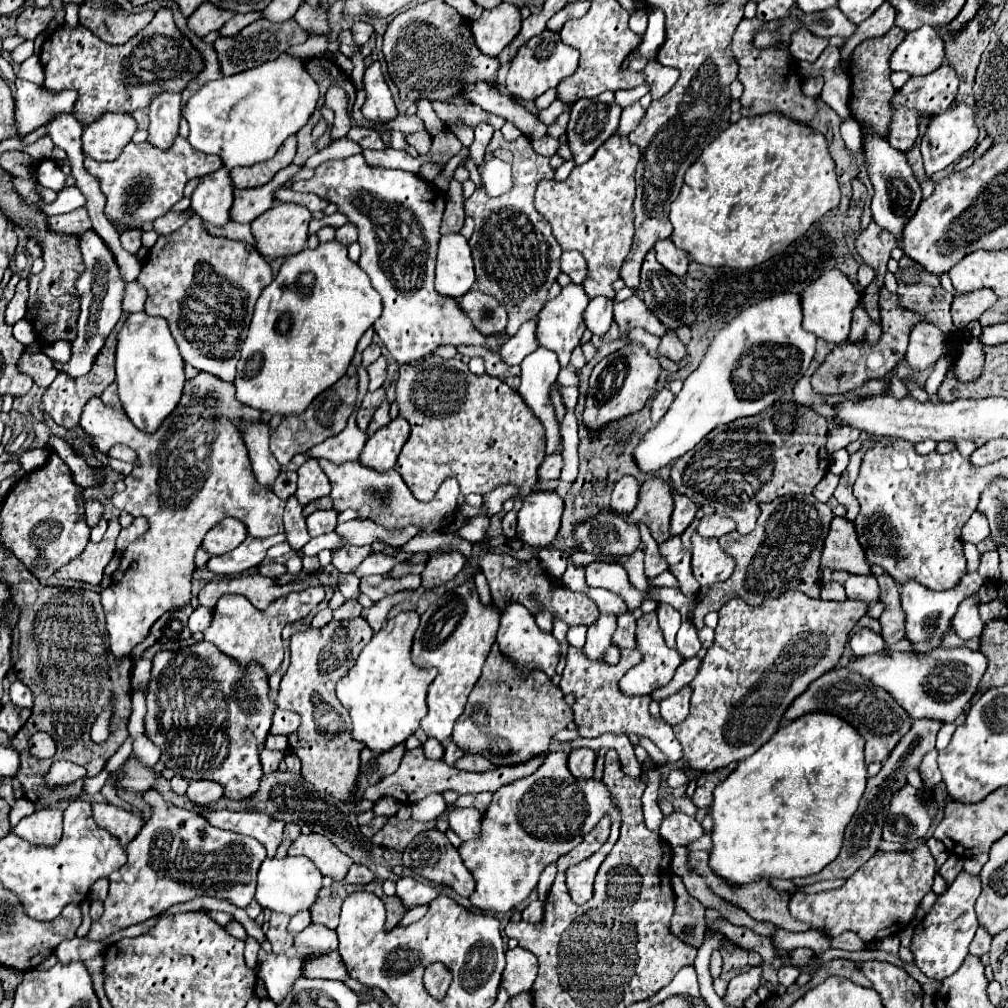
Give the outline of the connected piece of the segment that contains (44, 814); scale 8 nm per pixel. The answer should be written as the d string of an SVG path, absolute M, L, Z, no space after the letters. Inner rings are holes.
M38 809L24 817L14 829L14 835L30 841L32 845L56 845L62 837L62 811L60 809Z

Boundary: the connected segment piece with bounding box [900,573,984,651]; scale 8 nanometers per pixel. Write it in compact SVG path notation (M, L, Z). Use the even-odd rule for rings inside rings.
M966 573L964 581L950 591L932 591L932 589L926 589L924 585L918 585L918 581L908 581L906 585L902 585L900 601L902 601L902 609L906 611L906 637L910 641L914 641L914 651L936 649L940 643L940 637L948 629L958 605L966 597L974 595L982 585L984 585L984 579L978 573Z

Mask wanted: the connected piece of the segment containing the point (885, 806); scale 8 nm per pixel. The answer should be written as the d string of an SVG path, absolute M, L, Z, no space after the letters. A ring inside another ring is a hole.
M916 719L916 721L912 723L910 733L908 733L908 735L896 745L896 749L890 753L890 757L884 761L880 773L878 773L876 777L870 777L870 779L868 779L866 791L864 791L864 795L862 795L862 799L860 799L860 807L858 807L856 815L854 815L854 819L850 821L850 825L846 827L844 847L842 847L840 855L838 855L830 865L826 865L826 869L822 869L822 873L816 873L816 875L812 875L812 877L806 877L804 883L800 883L800 885L796 885L796 887L808 885L808 883L816 883L816 881L826 881L826 879L848 879L860 865L864 865L864 863L878 851L878 845L880 845L880 841L882 841L882 825L884 825L884 821L886 821L886 813L888 813L888 809L890 809L890 801L892 801L894 793L898 793L898 789L902 789L902 785L908 783L908 781L906 781L908 771L918 771L918 765L922 763L922 757L924 757L928 751L932 751L932 749L936 747L936 733L938 733L940 727L942 727L942 723L940 723L940 721L932 721L932 719Z

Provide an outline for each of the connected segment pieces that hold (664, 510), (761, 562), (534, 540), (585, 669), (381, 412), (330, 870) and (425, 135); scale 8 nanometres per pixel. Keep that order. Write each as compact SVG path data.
M654 475L642 485L638 505L630 513L630 523L646 523L658 543L670 537L672 493L674 491L670 489L670 485L662 477Z
M790 495L764 503L752 533L740 535L732 531L720 539L720 547L736 559L736 569L730 579L700 589L694 609L696 629L702 629L706 613L718 611L718 605L726 605L732 597L742 597L748 605L760 605L764 599L788 589L798 589L808 597L820 597L820 551L830 521L832 509L814 495Z
M532 491L518 511L516 537L530 547L548 547L560 529L564 501L554 491Z
M570 647L566 653L566 667L562 673L560 689L564 693L574 693L576 695L576 705L572 707L574 711L574 723L580 729L582 737L598 737L602 733L636 733L636 735L646 735L654 741L654 745L668 757L666 763L678 763L682 759L682 747L678 739L674 737L672 726L663 719L652 719L648 705L650 705L650 695L646 697L626 697L618 689L618 681L624 677L624 673L634 667L640 661L640 651L638 649L622 649L620 651L620 663L618 665L608 665L608 663L598 663L598 661L588 661L582 649Z
M382 401L382 405L376 409L376 413L374 413L374 417L372 417L372 421L370 421L368 429L366 429L366 433L368 433L368 435L374 435L378 429L382 429L384 425L388 425L388 423L390 423L388 409L390 409L390 403L388 403L388 401Z
M320 833L300 835L288 849L288 855L304 855L316 863L322 875L334 877L334 881L342 881L352 859L342 853L330 839Z
M424 129L424 131L416 131L412 135L406 135L406 141L420 153L420 155L428 155L430 147L432 147L432 135Z

